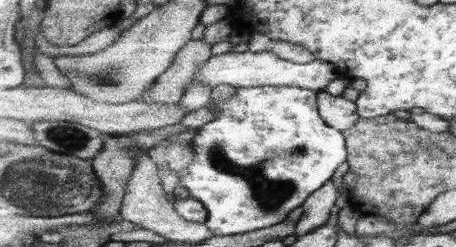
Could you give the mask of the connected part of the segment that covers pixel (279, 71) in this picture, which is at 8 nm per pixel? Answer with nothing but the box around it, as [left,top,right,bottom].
[190,50,339,92]

